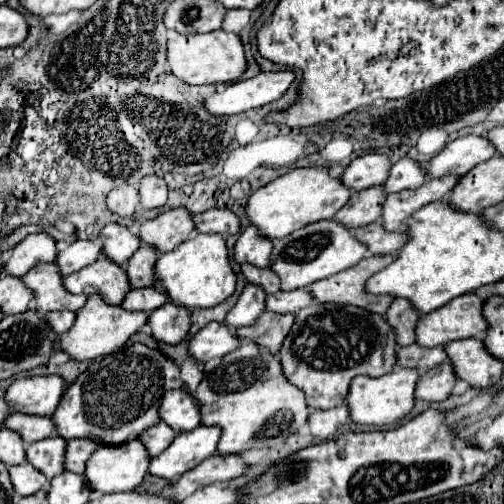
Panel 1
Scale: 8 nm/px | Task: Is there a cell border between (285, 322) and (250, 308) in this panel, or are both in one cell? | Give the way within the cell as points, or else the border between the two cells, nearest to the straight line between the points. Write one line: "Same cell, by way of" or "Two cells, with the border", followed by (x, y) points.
Two cells, with the border (234, 332), (238, 328), (244, 326), (251, 326), (252, 324), (254, 324), (254, 322), (260, 317), (260, 314), (262, 314), (262, 312), (265, 311)

